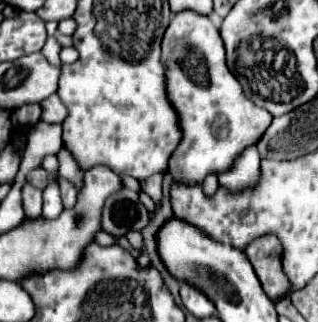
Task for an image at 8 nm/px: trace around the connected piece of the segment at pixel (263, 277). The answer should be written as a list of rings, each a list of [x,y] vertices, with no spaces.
[[[262,235],[246,247],[246,255],[262,283],[268,297],[280,297],[290,287],[286,273],[282,271],[282,243],[276,235]]]

